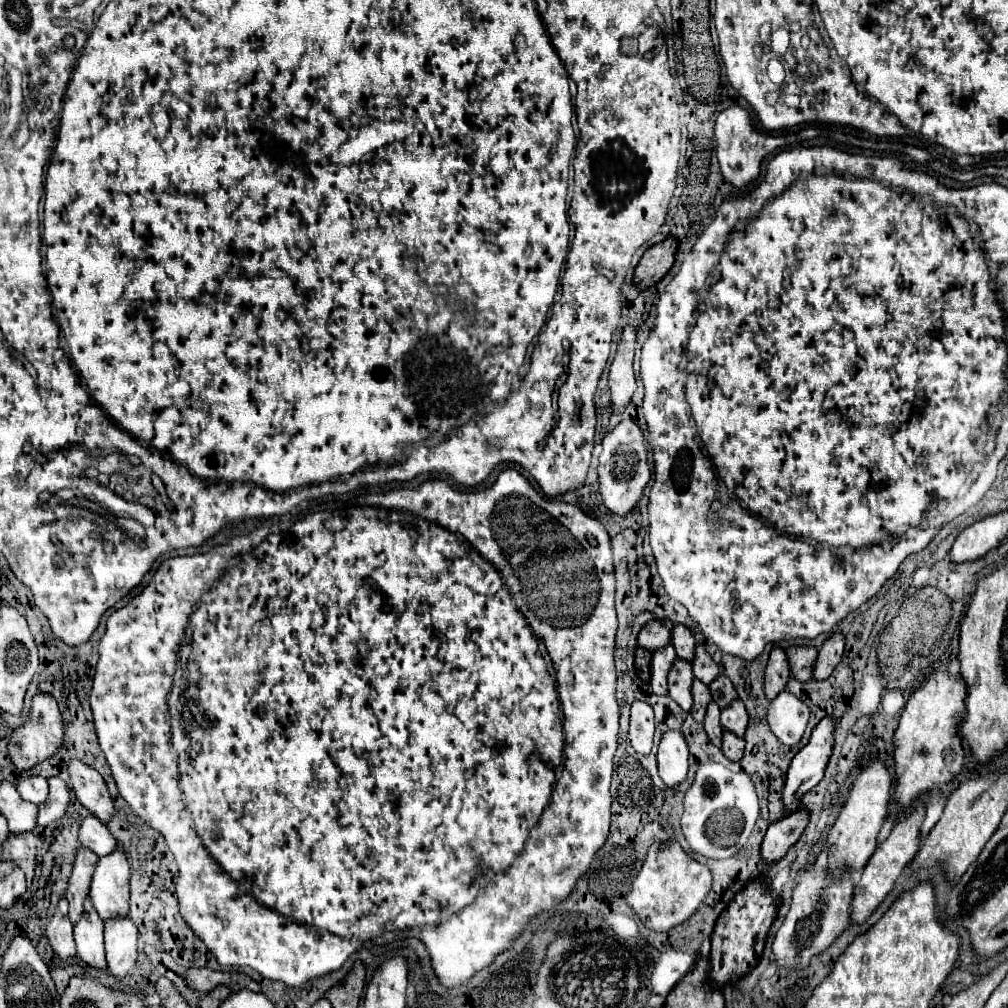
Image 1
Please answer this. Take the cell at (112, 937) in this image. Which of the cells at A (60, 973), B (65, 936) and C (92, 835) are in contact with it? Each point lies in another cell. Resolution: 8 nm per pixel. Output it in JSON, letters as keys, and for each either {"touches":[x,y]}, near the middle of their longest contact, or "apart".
{"A":"apart","B":"apart","C":"apart"}

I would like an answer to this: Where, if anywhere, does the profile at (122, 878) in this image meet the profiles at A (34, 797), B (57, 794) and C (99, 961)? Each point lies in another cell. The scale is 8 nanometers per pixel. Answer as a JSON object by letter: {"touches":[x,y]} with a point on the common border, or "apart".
{"A":"apart","B":"apart","C":{"touches":[95,909]}}

